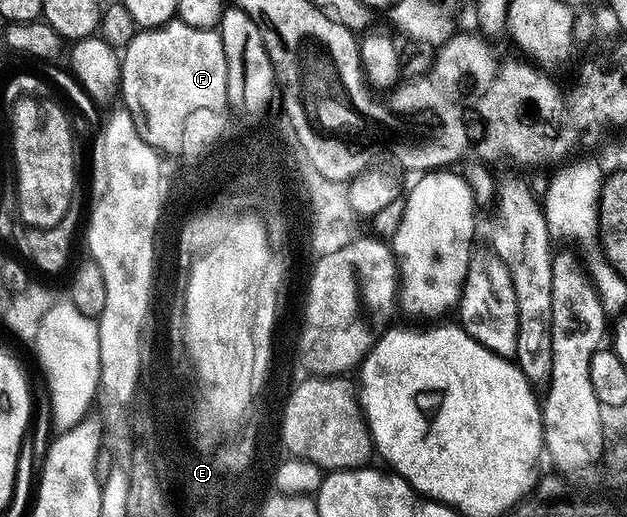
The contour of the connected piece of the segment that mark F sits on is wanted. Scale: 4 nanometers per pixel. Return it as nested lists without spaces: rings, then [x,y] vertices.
[[[178,21],[164,27],[136,30],[133,41],[122,48],[119,87],[123,91],[122,106],[132,115],[140,136],[170,151],[196,151],[210,143],[224,124],[223,50],[216,39],[218,30],[193,29]]]

